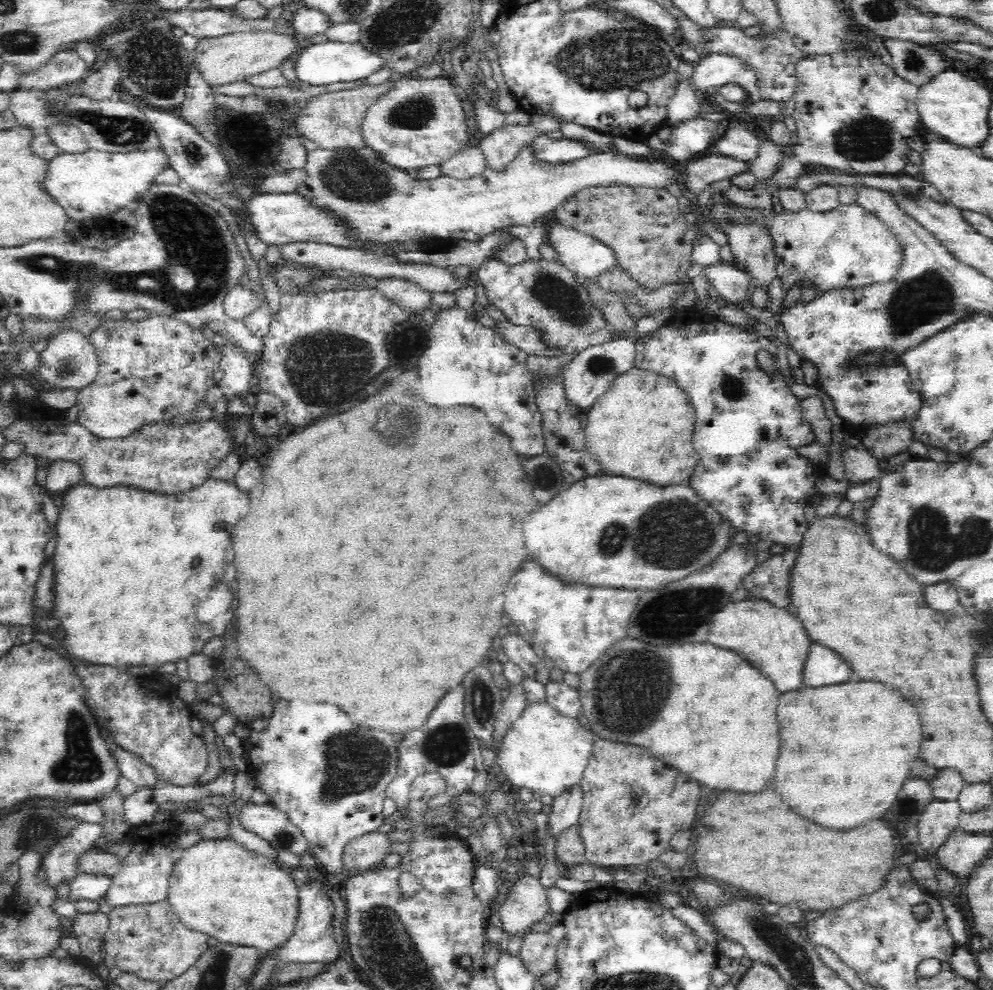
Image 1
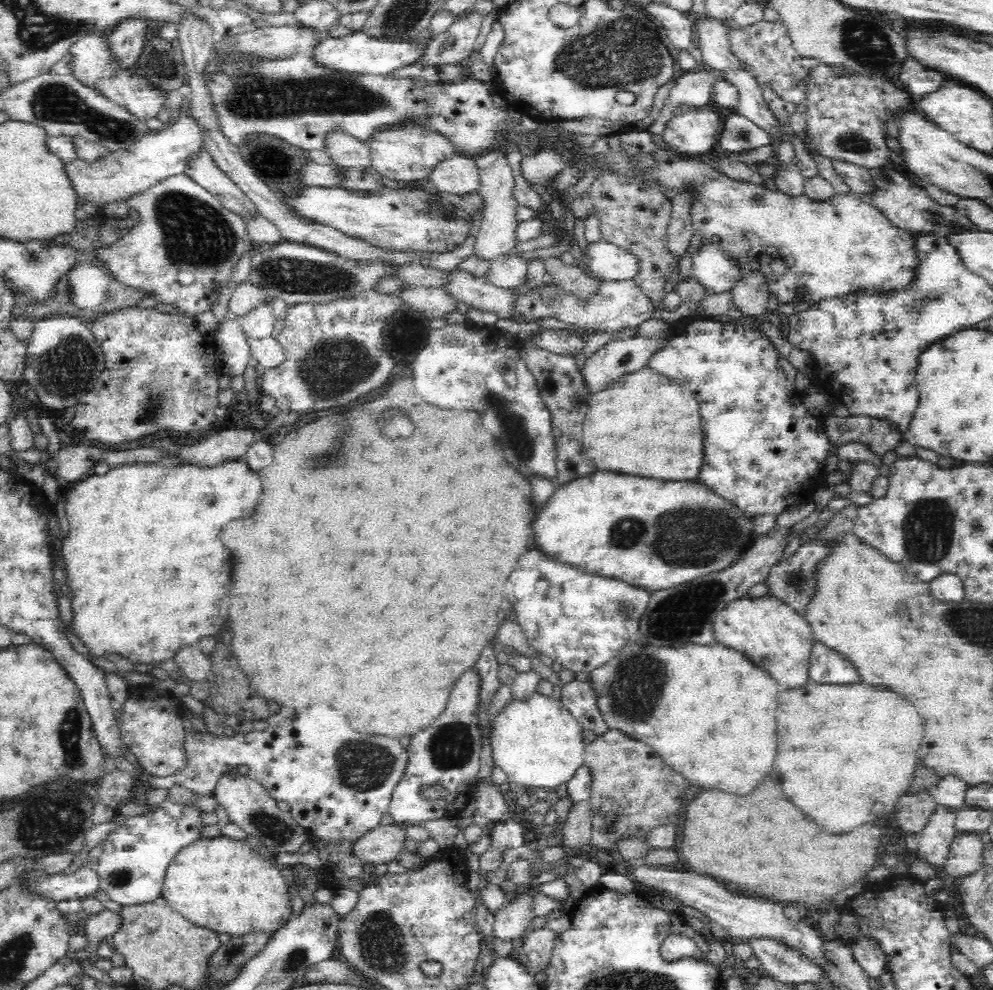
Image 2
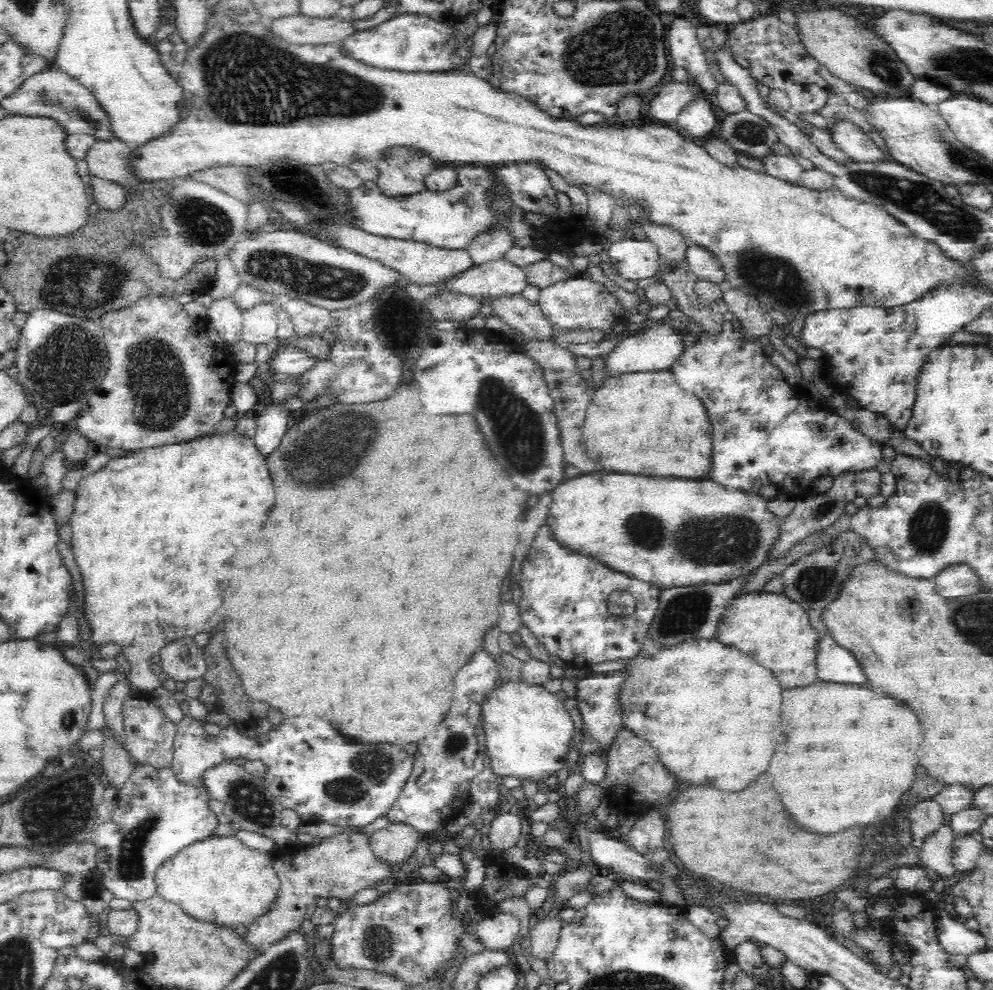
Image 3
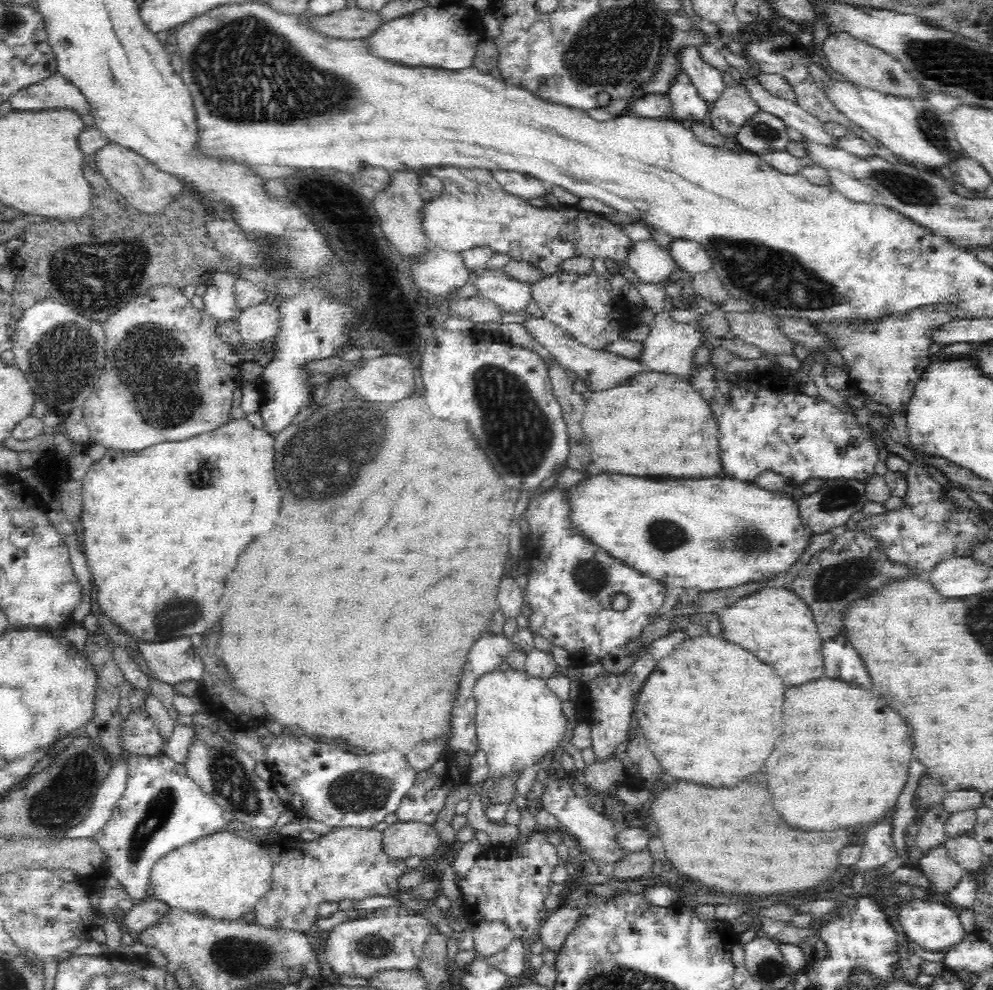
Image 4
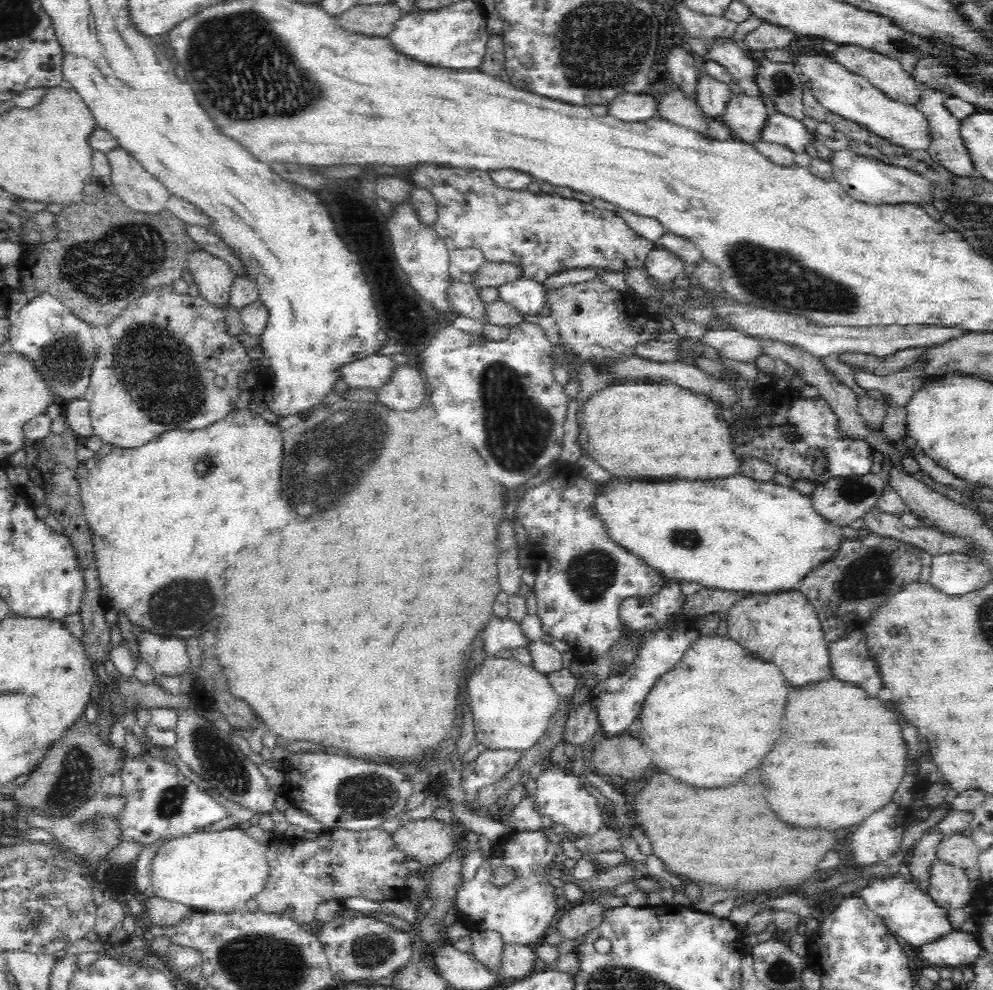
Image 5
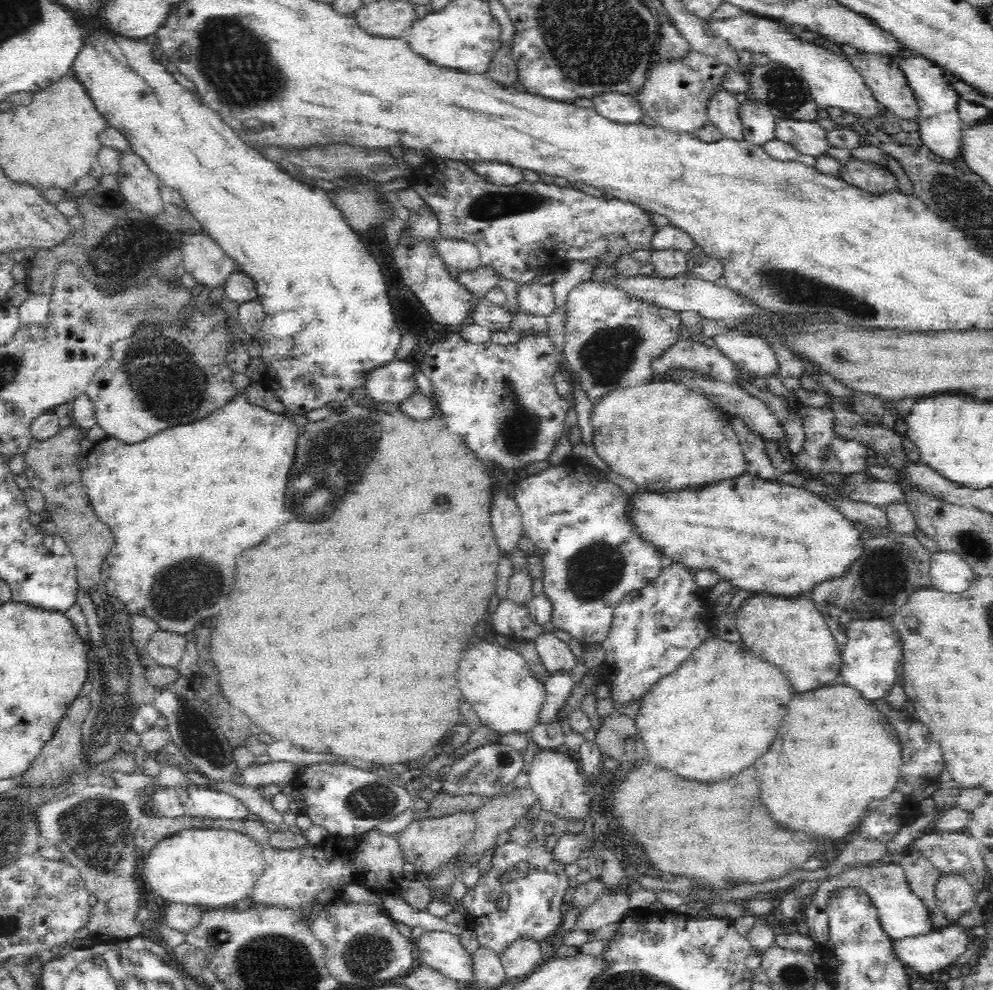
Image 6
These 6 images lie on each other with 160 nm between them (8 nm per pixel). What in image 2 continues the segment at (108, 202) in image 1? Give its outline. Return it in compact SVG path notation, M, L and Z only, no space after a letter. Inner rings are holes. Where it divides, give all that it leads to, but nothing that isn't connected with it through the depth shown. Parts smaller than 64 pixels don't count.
M183 113L176 124L168 124L156 130L148 129L128 148L112 151L98 162L88 164L82 159L76 159L64 165L78 193L79 206L88 200L100 208L106 201L127 200L133 194L152 188L157 182L184 173L190 168L190 162L202 152L207 152L204 125L200 125L196 117Z

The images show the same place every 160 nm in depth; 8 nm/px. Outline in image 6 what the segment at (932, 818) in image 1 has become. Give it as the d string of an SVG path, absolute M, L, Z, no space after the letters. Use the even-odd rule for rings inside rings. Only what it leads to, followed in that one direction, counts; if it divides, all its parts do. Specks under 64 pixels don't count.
M959 874L941 876L935 894L937 907L950 922L956 922L977 905L977 892Z

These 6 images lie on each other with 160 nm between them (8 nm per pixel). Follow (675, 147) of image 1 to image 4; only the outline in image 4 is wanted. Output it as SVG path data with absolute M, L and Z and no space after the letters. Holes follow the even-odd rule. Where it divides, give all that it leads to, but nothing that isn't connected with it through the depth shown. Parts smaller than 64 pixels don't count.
M682 70L676 75L667 96L676 120L687 124L692 121L702 122L708 114L707 102L702 100L689 75Z

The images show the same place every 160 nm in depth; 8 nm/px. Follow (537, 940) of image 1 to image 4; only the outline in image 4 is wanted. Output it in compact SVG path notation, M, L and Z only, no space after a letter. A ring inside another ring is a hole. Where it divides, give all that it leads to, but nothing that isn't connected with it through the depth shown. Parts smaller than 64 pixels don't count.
M563 904L551 912L540 926L535 938L540 938L540 941L544 942L544 948L558 951L566 942L568 934L574 932L574 928L578 928L580 922L582 911Z

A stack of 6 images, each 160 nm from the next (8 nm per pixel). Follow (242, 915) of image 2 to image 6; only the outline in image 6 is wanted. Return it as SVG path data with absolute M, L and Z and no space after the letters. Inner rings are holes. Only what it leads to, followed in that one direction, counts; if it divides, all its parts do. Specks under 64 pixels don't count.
M198 827L198 828L188 828L184 830L176 831L157 842L147 853L146 853L146 863L143 868L143 879L145 880L146 886L150 887L150 892L152 892L152 897L163 898L163 900L168 903L176 904L187 904L190 906L196 906L200 910L207 911L210 909L224 909L233 908L237 902L242 901L249 897L249 894L253 892L252 888L256 885L256 882L260 879L260 875L264 872L265 860L263 857L262 845L258 844L251 836L247 834L242 834L240 831L226 830L226 829L216 829L214 827Z

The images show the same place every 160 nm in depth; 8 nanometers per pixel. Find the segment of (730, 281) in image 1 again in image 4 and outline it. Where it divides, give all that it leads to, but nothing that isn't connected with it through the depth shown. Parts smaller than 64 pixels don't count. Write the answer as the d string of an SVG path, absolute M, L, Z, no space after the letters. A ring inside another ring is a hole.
M675 239L667 248L678 268L692 276L698 272L708 272L713 268L709 252L697 242Z

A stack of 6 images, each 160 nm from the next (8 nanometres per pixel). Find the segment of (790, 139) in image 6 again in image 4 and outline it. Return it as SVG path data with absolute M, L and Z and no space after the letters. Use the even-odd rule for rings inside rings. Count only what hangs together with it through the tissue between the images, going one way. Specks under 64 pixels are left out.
M760 110L741 126L736 138L741 148L760 156L772 149L786 151L791 141L786 123L776 115Z

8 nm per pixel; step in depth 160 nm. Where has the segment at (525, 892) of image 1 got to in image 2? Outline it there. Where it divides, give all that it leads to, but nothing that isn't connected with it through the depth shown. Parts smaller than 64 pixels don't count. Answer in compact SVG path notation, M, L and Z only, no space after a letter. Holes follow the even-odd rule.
M532 893L521 894L513 901L502 906L495 914L495 921L492 928L492 936L504 942L521 941L521 936L530 926L535 917L531 911L533 897Z

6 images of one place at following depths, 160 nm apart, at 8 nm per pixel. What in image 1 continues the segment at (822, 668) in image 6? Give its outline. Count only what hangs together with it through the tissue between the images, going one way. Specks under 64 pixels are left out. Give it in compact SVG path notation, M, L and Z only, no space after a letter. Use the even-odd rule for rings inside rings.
M745 598L720 609L708 628L708 638L714 646L736 650L742 658L764 672L780 692L798 690L803 686L804 666L812 643L796 614L772 605L764 599Z

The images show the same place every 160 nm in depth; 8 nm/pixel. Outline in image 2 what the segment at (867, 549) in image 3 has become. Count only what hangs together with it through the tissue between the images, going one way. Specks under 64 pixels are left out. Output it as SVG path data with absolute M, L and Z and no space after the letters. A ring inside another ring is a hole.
M805 542L790 557L780 560L780 564L776 564L768 578L766 578L766 586L768 586L768 594L788 603L794 610L803 615L808 614L808 604L814 600L814 594L818 590L818 572L820 572L820 564L826 562L826 558L835 550L834 542L825 545L817 545L816 542Z

